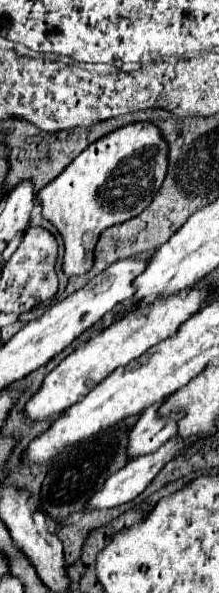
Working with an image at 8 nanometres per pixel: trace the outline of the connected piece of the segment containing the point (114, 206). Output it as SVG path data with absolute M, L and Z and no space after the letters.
M133 123L123 129L117 129L115 133L109 133L107 137L91 143L67 169L61 173L51 185L39 191L39 203L43 207L43 217L55 225L55 229L63 237L63 273L67 277L85 275L95 261L95 245L103 229L119 225L123 221L129 221L131 217L139 215L155 197L155 191L159 191L163 177L167 173L167 143L163 137L159 137L159 131L155 125L145 123Z

